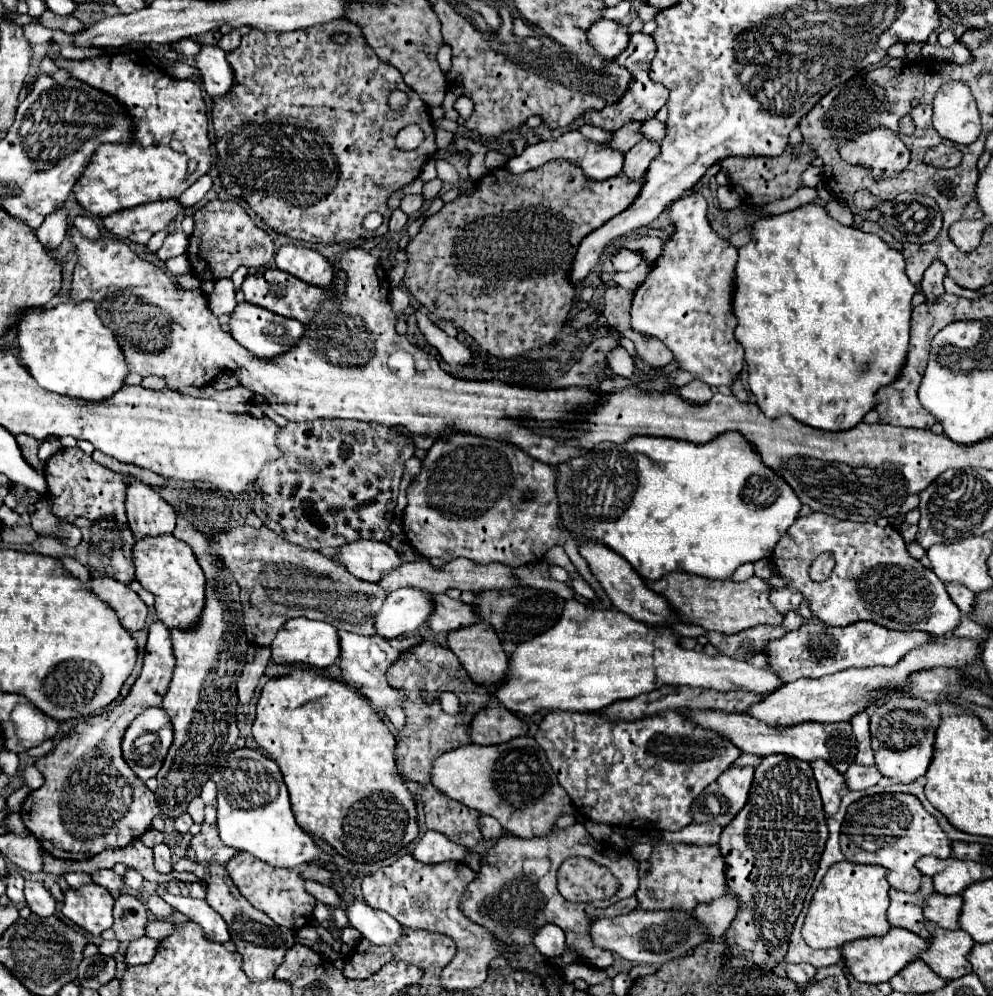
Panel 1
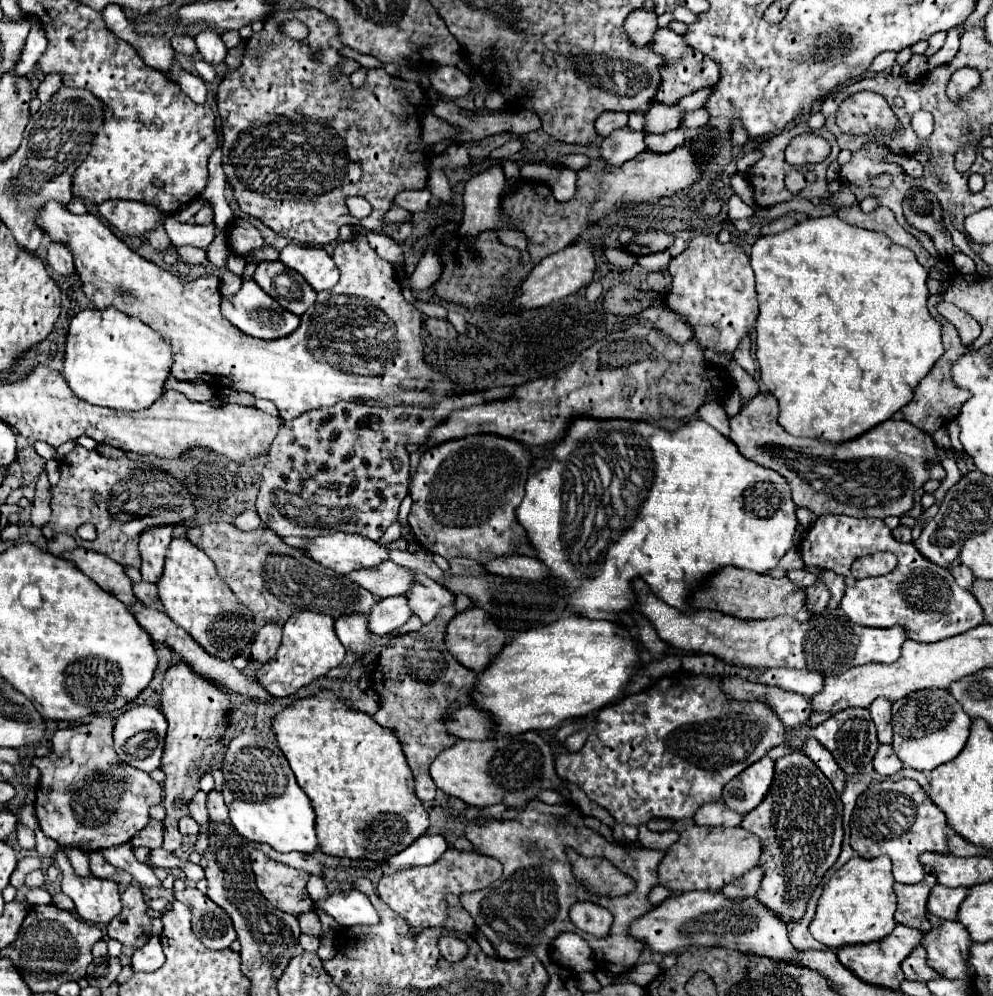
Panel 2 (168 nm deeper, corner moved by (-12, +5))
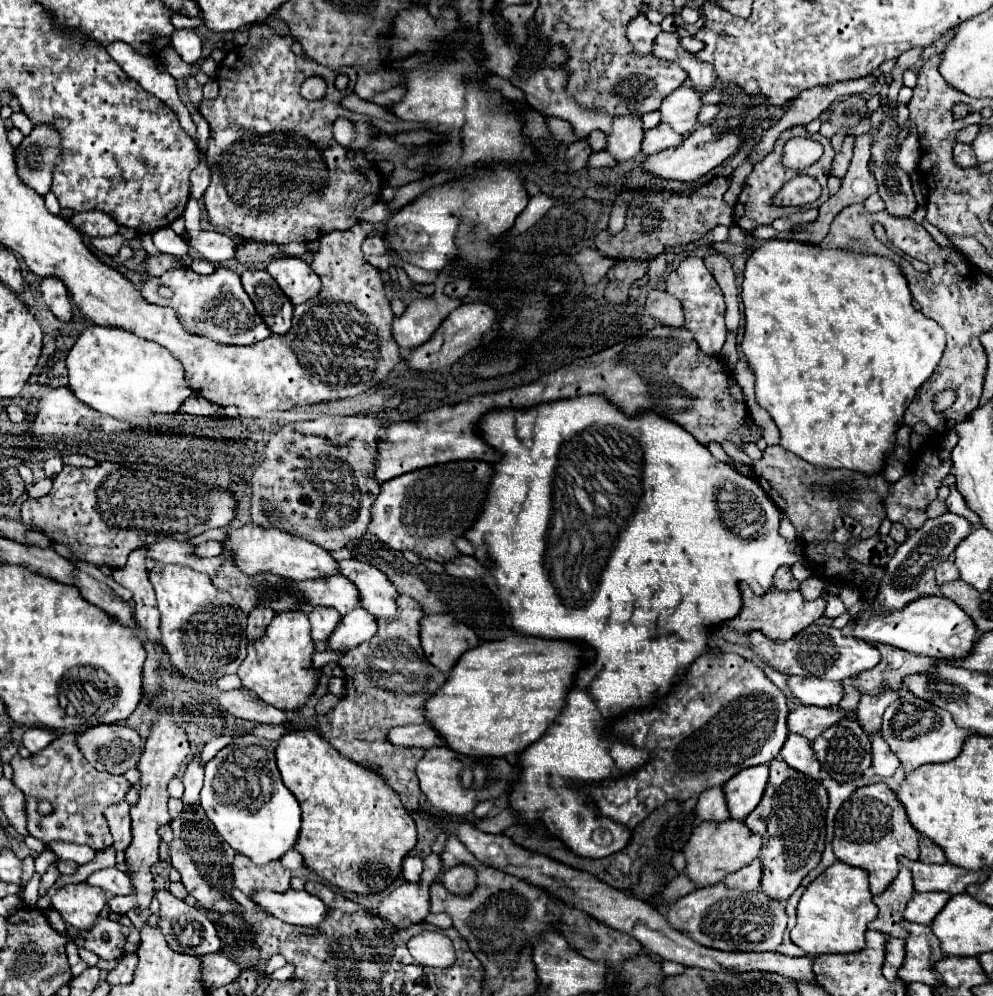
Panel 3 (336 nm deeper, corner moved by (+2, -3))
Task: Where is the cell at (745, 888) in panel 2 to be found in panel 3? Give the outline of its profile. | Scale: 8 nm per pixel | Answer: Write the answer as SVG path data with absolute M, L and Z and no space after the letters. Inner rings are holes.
M756 859L750 865L746 865L744 869L730 873L724 883L730 887L742 887L742 889L750 891L750 889L758 889L760 877L762 877L762 865L760 865L760 859Z

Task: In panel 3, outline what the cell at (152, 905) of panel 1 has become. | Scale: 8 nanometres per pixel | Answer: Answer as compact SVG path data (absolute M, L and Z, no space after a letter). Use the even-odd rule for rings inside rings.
M110 867L110 869L102 869L102 871L96 871L88 877L88 883L90 885L96 885L112 895L130 895L132 893L132 885L130 885L130 879L126 873L122 873L120 869L116 867Z

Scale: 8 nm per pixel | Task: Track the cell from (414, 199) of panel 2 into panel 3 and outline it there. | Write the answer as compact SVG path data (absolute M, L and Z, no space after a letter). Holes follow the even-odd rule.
M378 201L376 205L372 205L370 209L364 211L364 217L360 221L364 221L364 223L380 223L380 221L386 221L388 217L390 217L390 213L386 209L386 203Z

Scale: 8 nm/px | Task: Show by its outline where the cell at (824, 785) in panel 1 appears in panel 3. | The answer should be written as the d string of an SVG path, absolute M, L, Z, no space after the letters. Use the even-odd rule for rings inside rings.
M796 733L788 735L788 741L784 743L784 749L780 751L780 757L800 773L820 779L820 763L816 761L816 755L810 747L810 741L806 737L800 737Z

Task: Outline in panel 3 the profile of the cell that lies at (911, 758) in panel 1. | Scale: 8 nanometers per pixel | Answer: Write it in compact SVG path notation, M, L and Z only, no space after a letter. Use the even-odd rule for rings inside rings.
M904 693L904 699L894 701L884 711L884 723L880 729L882 737L890 745L892 753L900 759L906 771L916 769L926 763L944 763L958 757L964 741L974 733L972 729L962 729L954 723L952 715L924 699L914 697L912 693Z

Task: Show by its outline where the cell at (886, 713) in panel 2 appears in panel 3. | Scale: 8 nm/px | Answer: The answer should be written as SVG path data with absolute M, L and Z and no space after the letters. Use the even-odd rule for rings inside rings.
M884 689L884 693L878 693L878 695L862 695L858 709L856 709L858 711L858 723L862 725L862 729L870 735L880 731L884 709L890 703L894 703L898 697L900 697L900 693L890 691L890 689Z

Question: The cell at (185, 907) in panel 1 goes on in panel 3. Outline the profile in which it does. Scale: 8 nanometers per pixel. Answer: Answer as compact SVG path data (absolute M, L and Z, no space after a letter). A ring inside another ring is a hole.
M160 889L154 895L160 901L158 925L164 933L164 939L168 941L170 949L174 949L178 953L188 953L188 955L194 955L194 957L200 957L200 955L206 955L206 953L216 953L220 949L220 939L216 935L216 929L208 921L204 911L186 905L182 899L176 899L168 889Z

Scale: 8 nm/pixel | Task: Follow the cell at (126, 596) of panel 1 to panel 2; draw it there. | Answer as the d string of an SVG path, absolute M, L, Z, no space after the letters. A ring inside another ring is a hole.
M82 547L74 549L72 553L64 553L64 557L74 561L74 565L78 565L78 569L94 579L104 591L114 593L130 611L132 605L138 603L138 597L132 591L132 581L124 573L124 567L116 561L110 561L110 557L102 557L100 553Z

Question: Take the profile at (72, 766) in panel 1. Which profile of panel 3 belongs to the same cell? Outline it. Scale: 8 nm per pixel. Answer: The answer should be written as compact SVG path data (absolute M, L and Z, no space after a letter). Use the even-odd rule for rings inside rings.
M62 733L52 745L28 759L14 755L10 765L14 769L12 783L24 793L24 809L28 819L28 833L42 843L66 841L88 845L94 851L102 851L112 845L112 835L102 811L114 803L124 801L124 795L132 787L122 775L108 775L96 771L74 743L76 733ZM38 801L50 801L54 805L52 815L40 815L36 811Z

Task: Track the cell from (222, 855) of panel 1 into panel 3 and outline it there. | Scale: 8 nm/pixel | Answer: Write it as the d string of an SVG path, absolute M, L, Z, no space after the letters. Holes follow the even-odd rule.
M198 751L192 757L192 761L188 763L186 773L182 777L182 783L184 783L184 797L182 797L182 801L186 805L196 805L200 789L202 789L202 781L204 781L204 769L200 765L200 751Z

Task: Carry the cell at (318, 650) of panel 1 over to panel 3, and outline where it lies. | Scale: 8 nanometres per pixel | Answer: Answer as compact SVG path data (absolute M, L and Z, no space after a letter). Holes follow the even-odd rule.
M304 611L278 613L256 643L248 645L248 657L238 669L242 687L256 693L264 703L282 711L300 711L316 691L316 671L312 667L314 641Z

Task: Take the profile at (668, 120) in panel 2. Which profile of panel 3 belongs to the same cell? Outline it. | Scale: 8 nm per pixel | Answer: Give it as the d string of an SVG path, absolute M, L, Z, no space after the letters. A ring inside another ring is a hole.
M684 85L662 101L662 121L666 121L676 133L688 135L696 127L696 117L702 109L702 97L696 89Z

